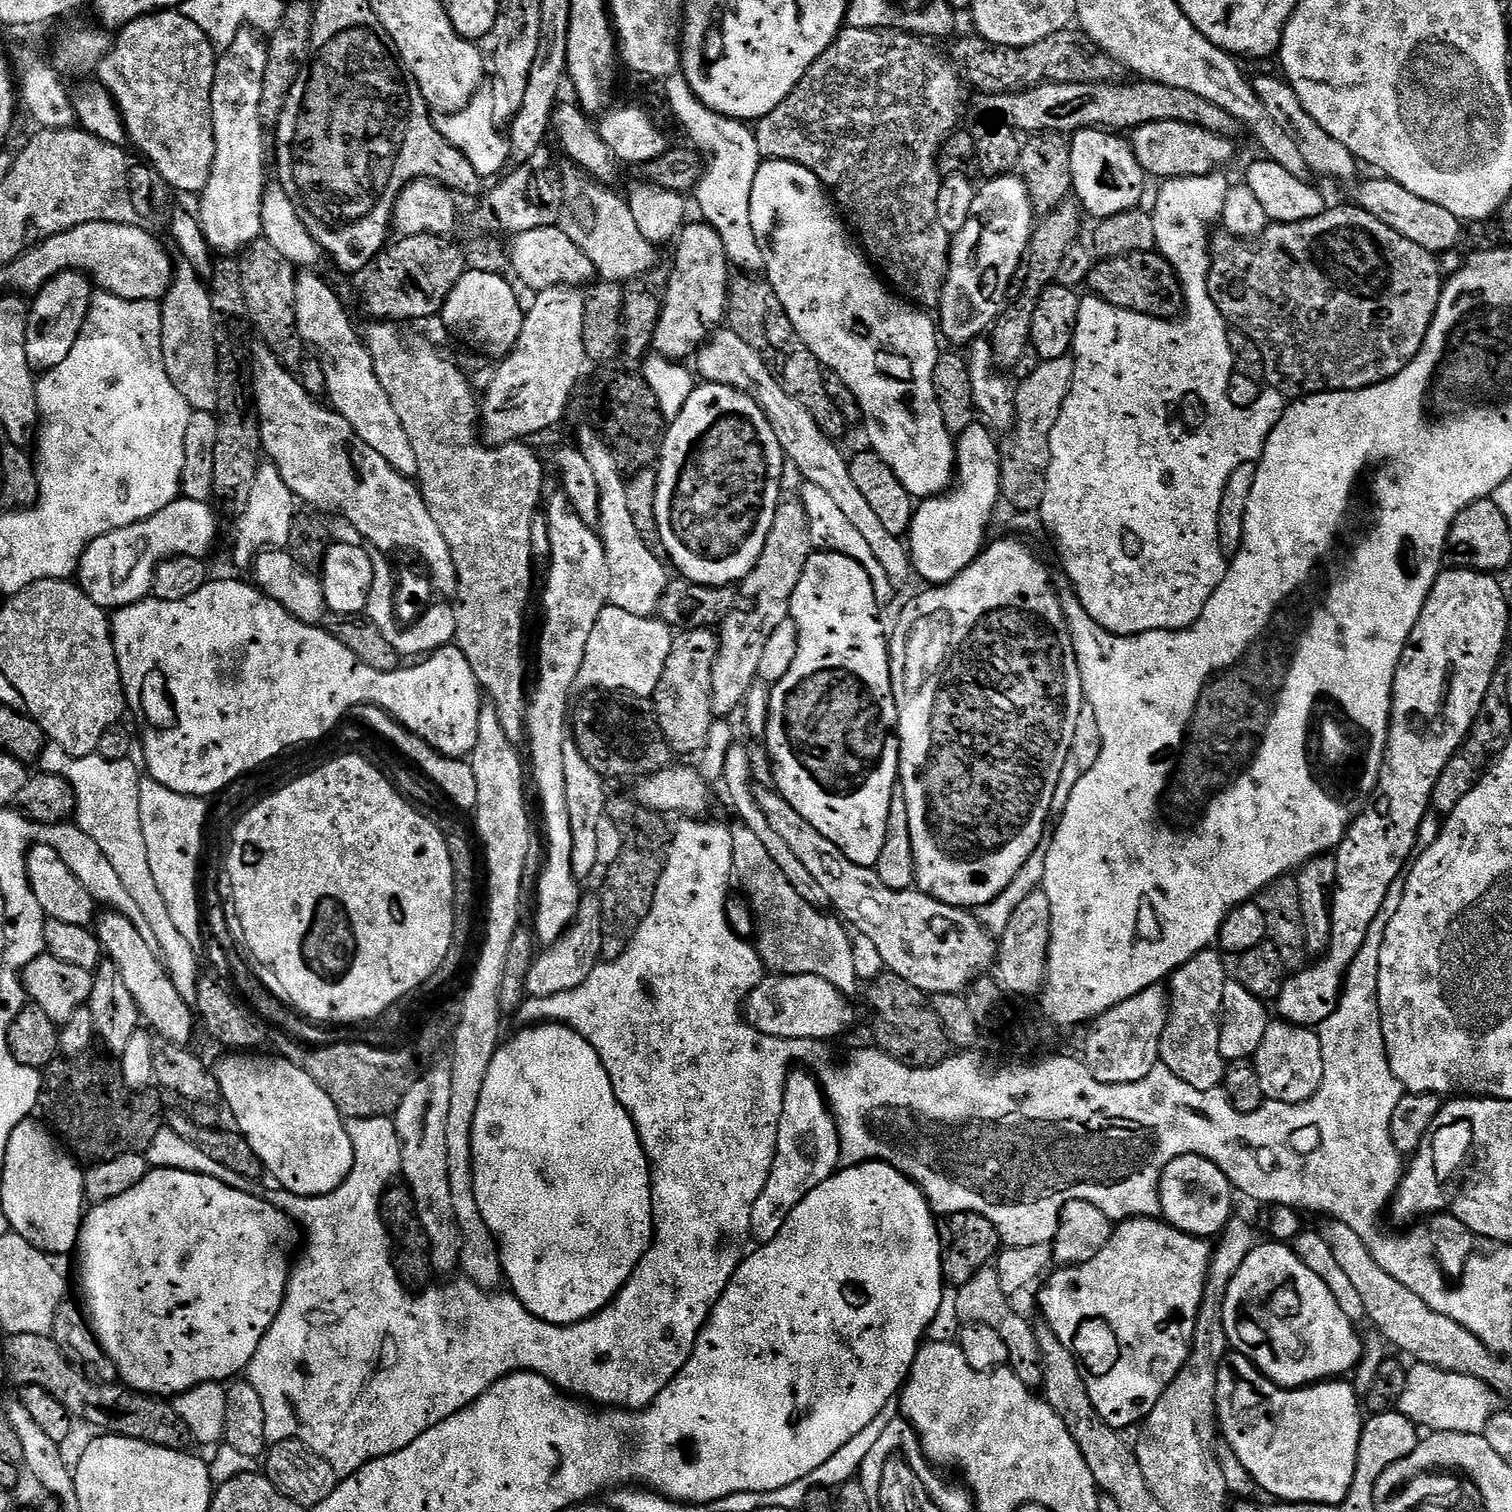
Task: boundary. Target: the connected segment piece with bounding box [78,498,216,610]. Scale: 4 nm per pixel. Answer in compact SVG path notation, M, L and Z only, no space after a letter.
M177 498L170 502L158 514L150 518L140 520L137 524L131 524L125 528L114 530L110 534L102 534L94 542L90 542L80 556L78 565L78 586L95 602L99 608L115 610L125 608L131 604L137 604L139 600L145 599L152 590L152 573L156 565L164 560L172 560L176 556L198 556L207 557L211 550L212 543L216 540L216 512L212 509L211 503L203 500L185 500Z

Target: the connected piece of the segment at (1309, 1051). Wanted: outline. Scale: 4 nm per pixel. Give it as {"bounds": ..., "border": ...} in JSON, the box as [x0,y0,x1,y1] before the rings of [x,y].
{"bounds":[1254,1022,1324,1104],"border":[[[1287,1022],[1269,1023],[1262,1046],[1258,1046],[1254,1057],[1258,1078],[1262,1082],[1265,1101],[1301,1104],[1322,1086],[1324,1063],[1319,1035],[1313,1029]]]}

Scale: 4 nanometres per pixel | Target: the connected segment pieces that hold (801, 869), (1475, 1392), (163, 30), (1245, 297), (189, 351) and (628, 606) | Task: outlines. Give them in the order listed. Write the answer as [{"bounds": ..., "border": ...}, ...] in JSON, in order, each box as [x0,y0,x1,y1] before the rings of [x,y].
[{"bounds":[722,742,829,909],"border":[[[740,742],[732,745],[732,748],[726,754],[725,772],[722,775],[724,788],[728,791],[728,800],[732,803],[732,808],[737,812],[739,821],[745,828],[754,830],[754,834],[758,834],[762,846],[766,846],[766,851],[770,853],[770,858],[774,858],[778,870],[782,870],[782,874],[786,874],[786,882],[790,882],[790,886],[794,886],[794,890],[798,890],[798,894],[802,894],[802,898],[806,898],[806,902],[810,902],[815,908],[827,909],[829,907],[826,890],[815,880],[806,870],[806,865],[798,859],[784,839],[776,833],[770,822],[766,822],[766,814],[762,814],[762,806],[758,806],[756,801],[756,788],[752,784],[752,756],[743,748]]]},{"bounds":[1398,1363,1501,1436],"border":[[[1413,1363],[1411,1367],[1407,1369],[1408,1381],[1406,1390],[1402,1390],[1398,1410],[1421,1429],[1478,1436],[1483,1433],[1488,1419],[1501,1411],[1501,1397],[1478,1378],[1459,1376],[1457,1372],[1443,1372],[1441,1368],[1431,1368],[1429,1364]]]},{"bounds":[98,10,218,194],"border":[[[165,10],[163,12],[153,12],[151,16],[143,16],[134,22],[130,22],[125,28],[119,29],[118,35],[115,37],[114,43],[103,60],[100,61],[98,69],[99,83],[103,84],[116,105],[120,110],[121,118],[124,120],[127,139],[133,144],[136,143],[135,151],[149,165],[154,166],[154,172],[157,177],[160,176],[172,188],[177,188],[180,192],[193,192],[199,194],[203,192],[206,182],[210,182],[210,170],[214,166],[214,126],[212,125],[212,87],[214,86],[214,74],[216,73],[216,62],[218,59],[218,49],[212,45],[210,38],[206,38],[206,34],[202,34],[202,30],[198,30],[198,26],[194,26],[194,22],[190,22],[190,18],[184,16],[180,10]]]},{"bounds":[1208,206,1442,398],"border":[[[1355,206],[1329,207],[1322,214],[1302,222],[1289,224],[1272,222],[1262,235],[1251,238],[1231,236],[1229,232],[1223,230],[1217,231],[1210,240],[1210,259],[1212,265],[1208,271],[1208,285],[1210,298],[1214,298],[1214,306],[1218,306],[1220,316],[1228,319],[1227,323],[1233,329],[1236,327],[1238,331],[1245,332],[1252,339],[1253,346],[1260,351],[1267,387],[1276,388],[1286,398],[1317,396],[1327,392],[1357,392],[1363,388],[1393,380],[1399,372],[1406,370],[1406,366],[1410,366],[1418,350],[1422,350],[1422,342],[1430,330],[1440,301],[1442,276],[1440,280],[1440,264],[1436,261],[1439,259],[1433,253],[1422,250],[1418,242],[1410,242],[1410,238],[1402,238],[1398,230],[1390,230],[1390,226],[1374,218],[1374,214]]]},{"bounds":[160,263,218,413],"border":[[[188,263],[175,265],[172,285],[160,304],[162,354],[170,382],[197,412],[215,413],[218,406],[218,354],[214,346],[214,318],[207,283]]]},{"bounds":[576,426,670,617],"border":[[[588,426],[577,434],[576,440],[580,453],[586,458],[586,462],[590,462],[594,470],[594,478],[598,478],[600,491],[598,535],[600,541],[604,543],[606,562],[610,566],[608,598],[611,607],[626,610],[626,614],[655,617],[660,611],[660,599],[664,593],[664,587],[668,585],[670,579],[669,569],[665,561],[657,553],[649,550],[646,542],[642,542],[642,534],[638,534],[634,526],[634,518],[630,518],[630,510],[626,507],[625,477],[621,473],[618,462],[614,462],[614,454],[610,454],[600,433],[595,427]]]}]

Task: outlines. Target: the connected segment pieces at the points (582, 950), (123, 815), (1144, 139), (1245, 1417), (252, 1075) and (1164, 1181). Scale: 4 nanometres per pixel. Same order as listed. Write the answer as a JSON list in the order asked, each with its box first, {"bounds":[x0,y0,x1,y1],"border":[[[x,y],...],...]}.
[{"bounds":[524,895,604,998],"border":[[[585,895],[578,906],[578,914],[574,923],[562,934],[560,940],[555,940],[544,953],[533,959],[528,971],[528,978],[524,983],[528,996],[550,998],[554,994],[562,994],[582,986],[597,964],[601,963],[602,938],[604,937],[604,915],[600,905],[599,895]]]},{"bounds":[38,741,202,1002],"border":[[[47,741],[38,761],[39,771],[43,775],[66,778],[72,785],[75,792],[76,815],[74,817],[78,828],[88,834],[102,849],[102,854],[110,858],[110,866],[118,873],[118,878],[126,885],[126,890],[130,898],[134,898],[134,903],[142,910],[147,924],[150,925],[150,934],[152,935],[152,944],[154,945],[159,957],[164,962],[164,968],[168,972],[168,977],[174,982],[174,990],[182,994],[182,998],[189,1002],[195,1001],[196,987],[199,986],[202,973],[200,973],[201,957],[182,938],[182,934],[174,927],[173,920],[170,919],[170,909],[166,907],[166,898],[162,898],[162,890],[158,890],[158,885],[154,882],[154,874],[150,871],[150,858],[146,858],[146,842],[142,835],[141,816],[138,810],[140,798],[140,782],[142,774],[139,765],[133,763],[133,759],[110,760],[104,759],[98,754],[91,756],[72,756],[66,753],[58,743]]]},{"bounds":[1130,122,1236,182],"border":[[[1150,122],[1130,132],[1130,143],[1142,170],[1149,177],[1157,176],[1163,182],[1187,176],[1205,176],[1211,172],[1227,169],[1227,164],[1236,156],[1231,139],[1186,122]]]},{"bounds":[1216,1362,1365,1504],"border":[[[1247,1362],[1240,1364],[1229,1363],[1223,1369],[1222,1375],[1217,1382],[1216,1415],[1219,1427],[1222,1429],[1222,1436],[1226,1443],[1234,1450],[1240,1462],[1246,1470],[1256,1479],[1260,1490],[1268,1491],[1269,1497],[1280,1502],[1291,1502],[1293,1504],[1340,1504],[1348,1497],[1350,1486],[1354,1482],[1356,1463],[1358,1462],[1358,1450],[1360,1449],[1360,1436],[1364,1432],[1365,1417],[1362,1413],[1362,1400],[1357,1396],[1353,1385],[1344,1378],[1333,1378],[1321,1380],[1319,1384],[1309,1384],[1303,1388],[1281,1388],[1279,1384],[1269,1380],[1256,1369],[1256,1365]]]},{"bounds":[214,1054,354,1196],"border":[[[224,1054],[217,1064],[214,1064],[216,1073],[216,1081],[220,1087],[220,1095],[223,1103],[228,1103],[228,1108],[232,1111],[232,1116],[236,1119],[235,1127],[238,1129],[239,1135],[248,1141],[248,1145],[254,1150],[254,1154],[258,1154],[261,1165],[277,1180],[279,1187],[285,1192],[293,1192],[296,1196],[325,1196],[334,1191],[338,1186],[342,1186],[344,1179],[352,1173],[354,1166],[354,1146],[350,1142],[350,1134],[348,1133],[348,1125],[345,1117],[340,1115],[340,1111],[334,1106],[334,1102],[330,1098],[330,1094],[326,1094],[326,1090],[322,1090],[322,1086],[318,1086],[318,1082],[314,1082],[314,1078],[310,1078],[310,1074],[299,1063],[291,1064],[288,1060],[279,1060],[276,1056],[256,1056],[260,1054]]]},{"bounds":[1159,1155,1232,1238],"border":[[[1180,1155],[1172,1159],[1160,1176],[1159,1190],[1161,1215],[1180,1232],[1214,1238],[1227,1227],[1232,1218],[1232,1185],[1217,1164],[1200,1155]]]}]

